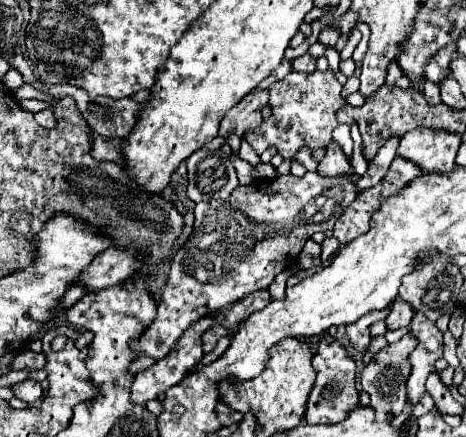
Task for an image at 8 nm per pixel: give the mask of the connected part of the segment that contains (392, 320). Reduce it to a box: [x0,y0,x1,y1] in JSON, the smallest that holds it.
[386,299,414,329]

